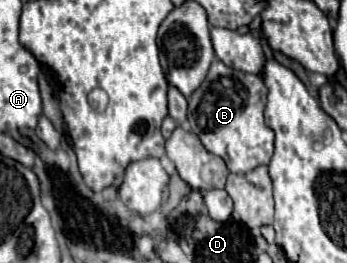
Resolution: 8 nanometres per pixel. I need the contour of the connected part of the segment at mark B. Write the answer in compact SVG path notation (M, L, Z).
M214 59L206 79L202 81L202 85L190 95L188 99L188 123L190 123L190 131L196 133L202 141L202 145L222 157L230 169L230 173L248 173L254 171L260 165L268 165L272 155L274 155L274 131L264 123L264 105L266 105L266 87L260 75L252 75L252 73L244 73L244 71L236 71L232 67L222 65L222 61Z

